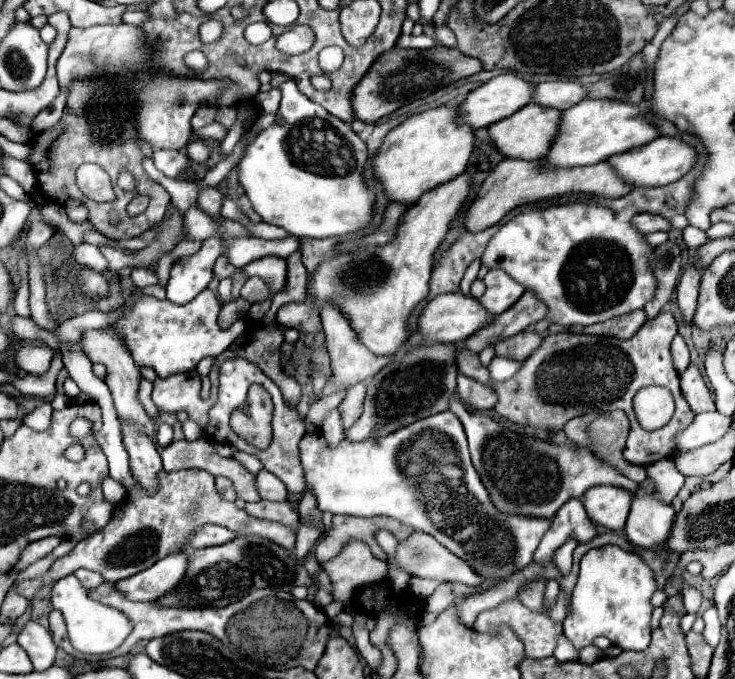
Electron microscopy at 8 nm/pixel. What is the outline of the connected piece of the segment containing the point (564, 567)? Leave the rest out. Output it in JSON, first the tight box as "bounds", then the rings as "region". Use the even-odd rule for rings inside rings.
{"bounds":[554,541,578,575],"region":[[[568,541],[562,549],[558,549],[558,553],[556,553],[556,557],[554,557],[554,563],[556,563],[556,567],[558,567],[558,571],[560,571],[562,575],[568,575],[568,573],[570,573],[570,567],[572,567],[572,553],[574,553],[576,545],[578,545],[578,543]]]}

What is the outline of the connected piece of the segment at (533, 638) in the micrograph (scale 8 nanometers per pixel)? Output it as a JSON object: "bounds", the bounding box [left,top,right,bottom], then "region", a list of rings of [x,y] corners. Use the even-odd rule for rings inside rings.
{"bounds":[472,599,562,659],"region":[[[512,599],[512,601],[506,601],[494,609],[488,609],[488,611],[482,611],[476,619],[476,623],[472,625],[474,631],[478,633],[494,633],[498,627],[502,625],[508,625],[516,635],[518,639],[524,643],[524,653],[526,657],[530,659],[544,659],[544,657],[550,657],[554,647],[556,647],[556,637],[560,635],[562,631],[562,625],[554,623],[550,617],[548,617],[548,609],[544,609],[542,613],[534,613],[530,611],[528,607],[524,607],[518,599]]]}

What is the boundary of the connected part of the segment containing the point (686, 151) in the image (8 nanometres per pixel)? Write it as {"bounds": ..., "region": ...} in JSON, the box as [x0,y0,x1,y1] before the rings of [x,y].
{"bounds":[608,137,698,187],"region":[[[658,137],[654,141],[650,141],[650,145],[642,145],[642,149],[630,149],[630,153],[620,153],[608,159],[610,163],[614,163],[614,169],[618,169],[618,173],[622,173],[622,177],[634,181],[634,185],[642,187],[642,185],[668,185],[678,181],[680,177],[684,177],[698,161],[698,153],[696,149],[678,139],[678,137]]]}

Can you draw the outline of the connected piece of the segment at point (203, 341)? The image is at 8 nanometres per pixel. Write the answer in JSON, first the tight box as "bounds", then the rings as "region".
{"bounds":[108,289,244,377],"region":[[[204,289],[198,297],[194,297],[194,301],[186,305],[176,305],[168,299],[158,301],[144,295],[138,301],[126,299],[122,317],[108,327],[120,335],[138,367],[152,367],[158,377],[170,377],[174,373],[194,371],[198,361],[204,357],[218,357],[232,345],[238,335],[244,333],[244,321],[234,323],[226,331],[220,329],[216,323],[218,313],[220,303],[216,299],[216,293],[210,289]]]}

